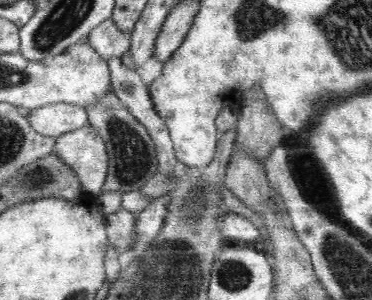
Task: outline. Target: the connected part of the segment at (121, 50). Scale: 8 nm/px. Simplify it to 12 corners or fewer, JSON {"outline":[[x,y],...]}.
{"outline":[[107,19],[87,42],[106,60],[130,49],[132,31]]}

